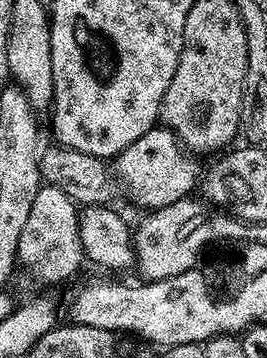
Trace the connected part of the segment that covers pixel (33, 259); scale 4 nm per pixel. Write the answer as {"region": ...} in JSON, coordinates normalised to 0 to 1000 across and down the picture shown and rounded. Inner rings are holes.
{"region":[[[161,511],[135,553],[120,553],[120,587],[90,617],[90,642],[75,642],[67,737],[97,746],[157,793],[232,793],[262,782],[315,740],[307,679],[300,676],[300,581],[240,531]]]}

